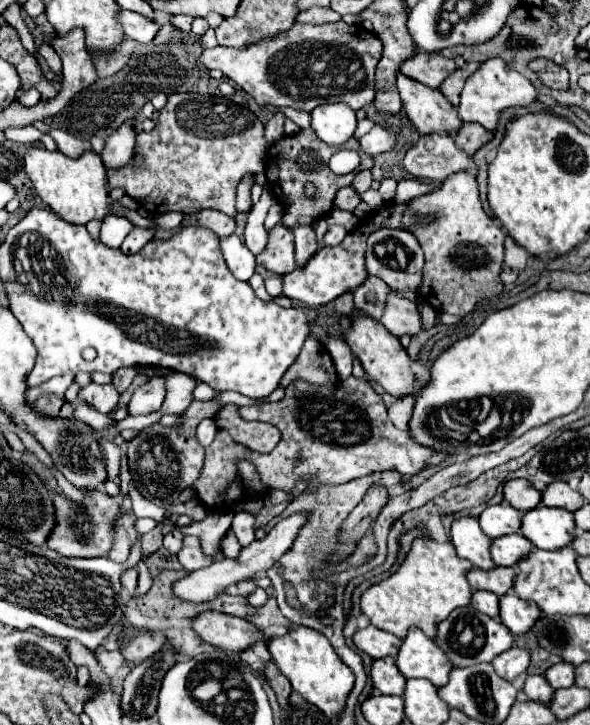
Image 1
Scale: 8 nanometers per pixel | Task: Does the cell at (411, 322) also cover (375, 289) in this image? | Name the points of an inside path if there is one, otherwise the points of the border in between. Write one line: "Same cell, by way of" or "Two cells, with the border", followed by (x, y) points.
Two cells, with the border (380, 321), (390, 295), (396, 294), (404, 299), (418, 302)

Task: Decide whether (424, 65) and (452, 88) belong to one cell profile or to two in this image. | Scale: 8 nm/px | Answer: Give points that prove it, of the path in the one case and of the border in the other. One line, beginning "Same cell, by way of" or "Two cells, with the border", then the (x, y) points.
Two cells, with the border (440, 89), (440, 87), (442, 87), (443, 85), (443, 82), (453, 72), (456, 72), (458, 68)

